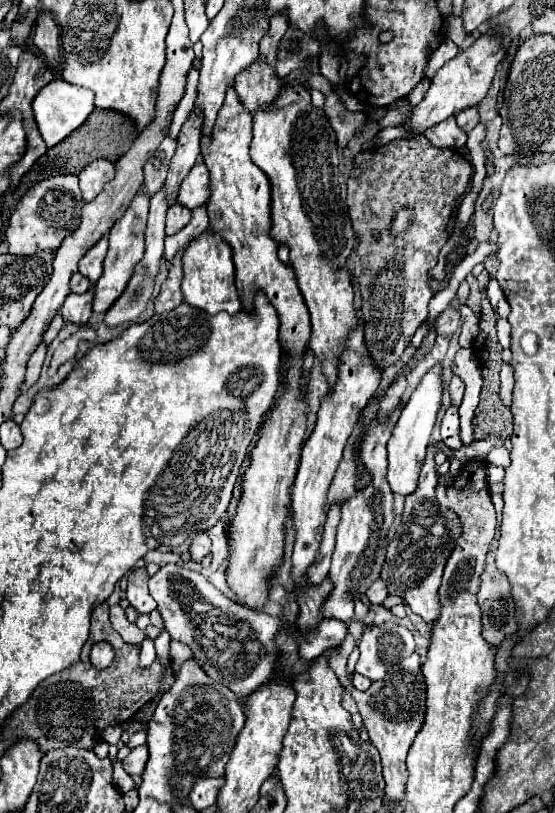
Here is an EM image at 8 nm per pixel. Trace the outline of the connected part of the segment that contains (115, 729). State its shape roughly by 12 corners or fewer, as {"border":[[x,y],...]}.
{"border":[[117,724],[108,726],[102,733],[104,741],[116,745],[123,730]]}

